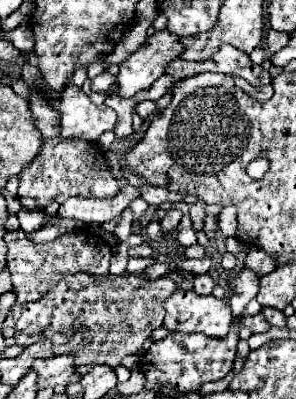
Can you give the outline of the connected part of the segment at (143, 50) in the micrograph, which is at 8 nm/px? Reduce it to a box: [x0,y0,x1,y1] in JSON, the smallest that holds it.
[116,30,184,98]

